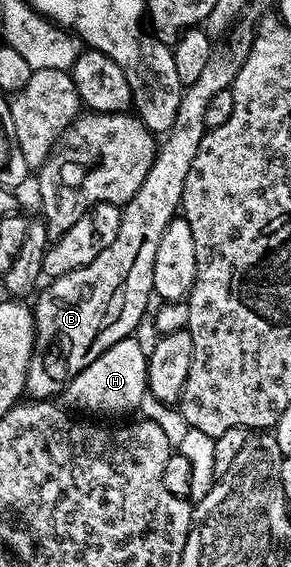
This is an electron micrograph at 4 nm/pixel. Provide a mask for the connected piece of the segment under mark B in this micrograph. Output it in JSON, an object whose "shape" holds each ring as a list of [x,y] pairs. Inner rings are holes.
{"shape":[[[242,18],[232,25],[224,37],[225,45],[214,51],[200,77],[182,91],[173,131],[160,141],[157,159],[147,178],[143,178],[143,186],[139,186],[137,193],[121,208],[121,225],[115,242],[111,242],[111,246],[107,246],[107,250],[103,250],[95,262],[87,262],[87,266],[79,270],[71,270],[71,274],[52,277],[48,281],[49,285],[46,283],[36,293],[37,304],[32,305],[32,310],[37,329],[25,383],[25,391],[32,399],[48,400],[56,397],[56,392],[57,395],[64,393],[71,380],[87,366],[91,366],[87,354],[91,342],[99,338],[111,322],[121,318],[125,290],[139,244],[149,232],[151,236],[163,238],[165,227],[178,215],[183,198],[183,182],[187,182],[187,170],[191,170],[195,150],[199,150],[199,142],[203,142],[207,131],[204,120],[207,106],[215,94],[232,89],[237,71],[243,66],[253,45],[254,27],[254,21],[248,18]]]}

